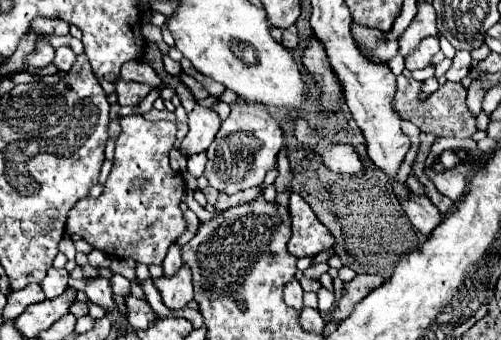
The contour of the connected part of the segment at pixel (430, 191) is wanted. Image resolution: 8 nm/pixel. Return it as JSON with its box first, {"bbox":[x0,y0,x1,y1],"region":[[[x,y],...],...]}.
{"bbox":[393,75,477,215],"region":[[[399,75],[397,77],[397,95],[393,99],[393,105],[397,107],[397,113],[401,115],[403,121],[411,121],[419,127],[421,135],[421,143],[419,143],[419,151],[417,151],[417,157],[415,157],[415,163],[411,165],[411,171],[415,175],[415,179],[423,185],[425,189],[425,195],[429,197],[429,201],[439,207],[439,211],[443,215],[449,213],[449,209],[453,207],[453,201],[445,195],[441,195],[439,191],[435,191],[433,183],[429,183],[429,179],[425,179],[423,175],[423,167],[425,167],[425,159],[429,155],[429,149],[433,145],[433,141],[437,137],[471,137],[477,129],[475,129],[475,117],[469,113],[467,105],[465,105],[465,97],[467,97],[467,89],[461,85],[461,83],[451,83],[447,81],[443,87],[439,87],[427,101],[419,101],[419,93],[421,93],[421,83],[411,79],[411,77],[403,77]]]}

